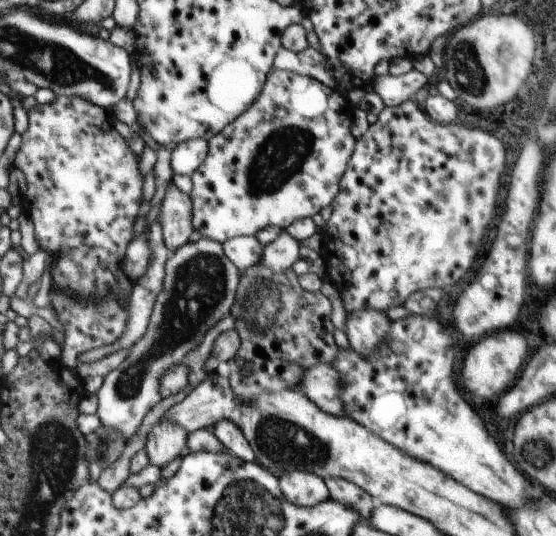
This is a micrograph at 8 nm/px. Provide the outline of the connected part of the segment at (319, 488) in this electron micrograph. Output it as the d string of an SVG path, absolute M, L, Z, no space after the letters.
M299 469L282 474L281 490L285 492L285 498L296 503L297 506L318 506L331 497L327 484L319 475L315 475L310 471L300 471Z

